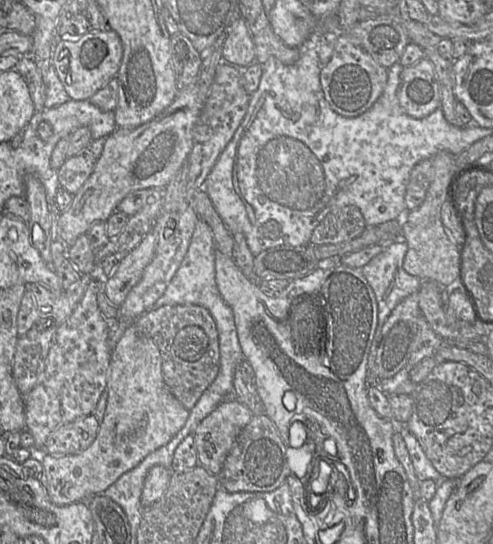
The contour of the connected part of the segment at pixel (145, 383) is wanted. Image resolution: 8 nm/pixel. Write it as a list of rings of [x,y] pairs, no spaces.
[[[134,324],[126,328],[111,350],[106,390],[108,398],[105,414],[93,443],[78,454],[55,457],[46,453],[42,458],[42,484],[55,505],[64,506],[104,493],[121,475],[136,467],[148,454],[166,445],[182,429],[189,416],[189,411],[175,398],[164,381],[159,348],[152,339],[139,334]]]

